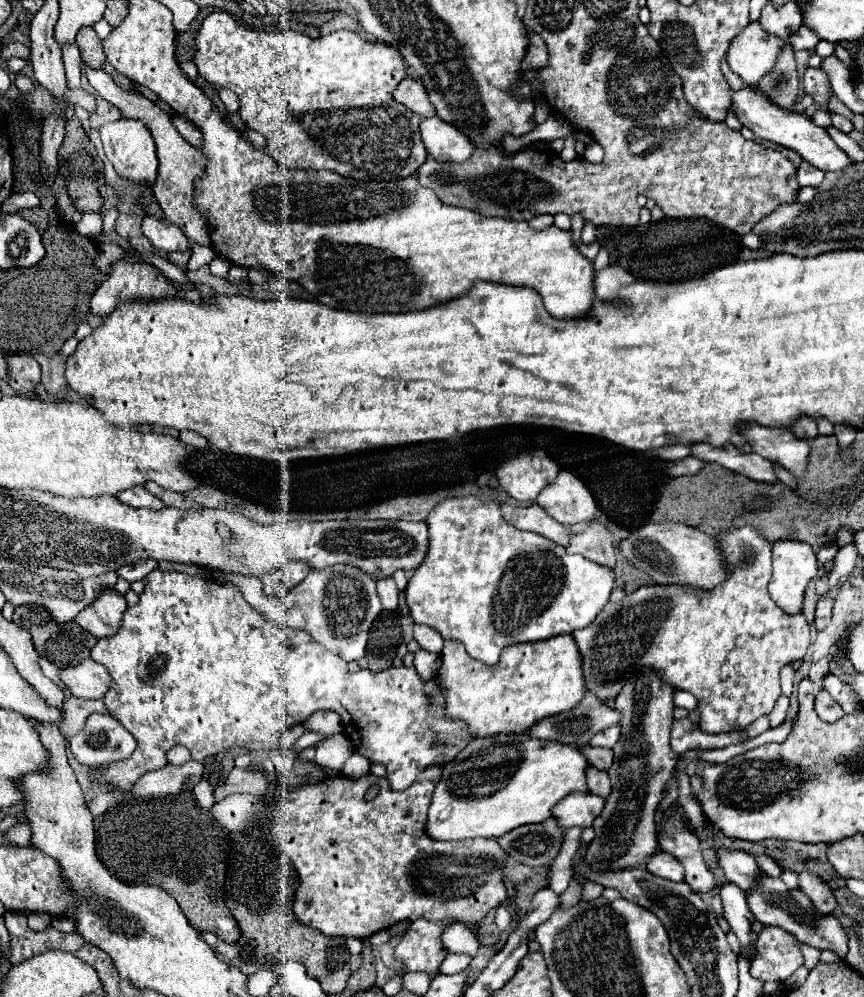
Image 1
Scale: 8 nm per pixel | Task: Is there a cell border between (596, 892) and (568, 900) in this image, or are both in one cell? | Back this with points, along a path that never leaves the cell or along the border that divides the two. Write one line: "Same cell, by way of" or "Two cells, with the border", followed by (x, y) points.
Two cells, with the border (578, 876), (581, 880), (581, 883), (583, 883), (581, 901)

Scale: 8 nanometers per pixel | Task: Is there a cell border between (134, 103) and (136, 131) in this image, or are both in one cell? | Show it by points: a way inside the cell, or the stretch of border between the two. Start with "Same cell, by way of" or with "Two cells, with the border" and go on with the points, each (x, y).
Two cells, with the border (122, 118), (140, 120), (140, 122), (146, 125), (154, 139), (159, 166), (156, 183), (153, 185)

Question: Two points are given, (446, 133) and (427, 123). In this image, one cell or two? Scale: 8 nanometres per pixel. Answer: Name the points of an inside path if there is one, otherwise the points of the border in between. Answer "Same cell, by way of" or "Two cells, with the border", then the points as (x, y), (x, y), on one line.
Same cell, by way of (434, 135)

